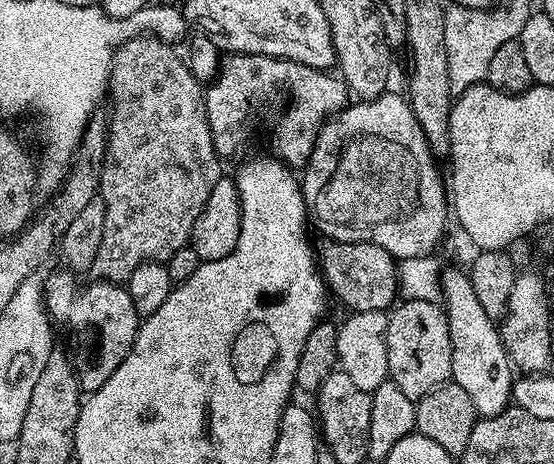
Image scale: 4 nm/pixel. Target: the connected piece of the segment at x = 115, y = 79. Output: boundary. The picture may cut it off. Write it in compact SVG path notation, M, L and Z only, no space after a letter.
M140 35L134 39L128 39L113 54L113 64L109 73L109 91L117 100L113 103L113 116L110 114L107 119L109 144L105 149L99 192L100 202L105 202L105 215L103 214L101 219L103 241L99 241L99 254L95 257L92 270L92 274L101 281L124 284L131 277L131 273L135 273L135 269L139 269L139 265L164 263L171 257L171 253L175 253L175 249L186 247L191 237L191 229L195 229L195 221L199 217L199 213L203 213L203 205L207 205L207 197L211 197L211 189L215 189L215 185L223 177L223 171L221 171L223 159L217 154L213 144L213 134L205 108L205 87L202 80L197 79L191 73L188 62L182 56L180 59L173 51L176 50L170 44L157 39L154 35Z

